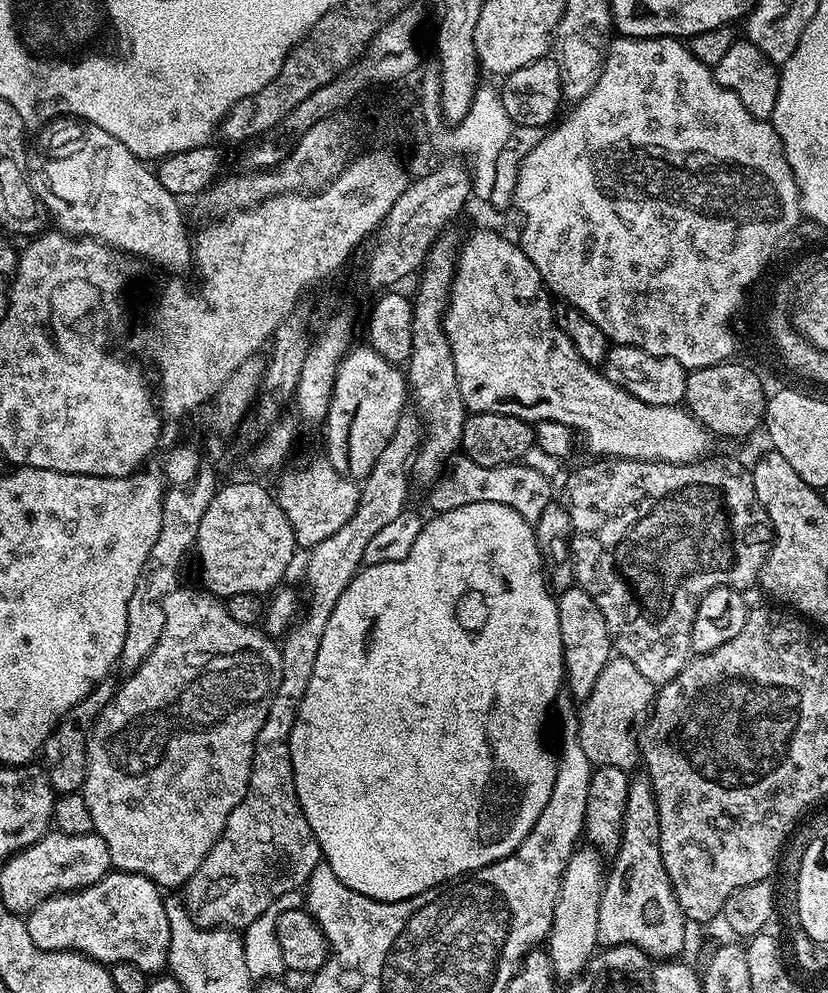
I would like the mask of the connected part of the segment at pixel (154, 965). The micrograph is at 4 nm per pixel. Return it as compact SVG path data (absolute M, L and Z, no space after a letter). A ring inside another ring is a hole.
M113 870L98 882L81 888L78 892L62 892L58 896L43 900L33 912L27 913L28 933L30 938L34 938L34 946L42 950L82 952L105 966L125 960L138 966L143 972L160 974L169 967L170 950L170 923L167 922L164 899L160 885L150 878L133 872Z

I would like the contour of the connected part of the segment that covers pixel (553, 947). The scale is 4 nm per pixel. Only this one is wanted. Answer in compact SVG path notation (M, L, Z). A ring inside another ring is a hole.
M577 847L560 879L558 898L554 902L552 930L546 941L546 951L552 959L552 970L557 977L579 976L598 951L598 902L606 879L606 864L600 859L601 853L595 847Z

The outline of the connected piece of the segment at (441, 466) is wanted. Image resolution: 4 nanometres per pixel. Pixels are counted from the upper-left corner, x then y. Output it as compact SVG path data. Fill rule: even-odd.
M445 230L440 233L440 236L432 243L432 249L428 251L428 257L424 259L424 266L418 273L418 279L420 279L420 281L416 284L416 296L414 295L414 299L412 300L412 353L406 365L406 384L410 389L411 403L412 400L416 403L416 405L414 405L415 411L418 413L420 419L424 421L424 440L420 443L420 449L412 463L412 480L415 481L415 483L424 484L423 486L431 486L436 483L437 478L443 474L445 468L447 468L448 461L452 459L454 453L460 448L460 439L462 438L462 430L464 429L464 421L466 419L464 399L458 390L458 378L454 370L454 358L450 354L450 346L448 345L446 334L444 333L444 310L448 305L448 291L452 288L452 279L456 273L456 257L461 243L461 237L456 237L455 234L452 233L452 230Z

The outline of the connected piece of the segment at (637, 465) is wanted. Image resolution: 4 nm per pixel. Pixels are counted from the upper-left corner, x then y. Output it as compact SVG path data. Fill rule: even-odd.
M600 458L596 464L584 464L576 468L568 476L564 484L562 503L570 514L572 523L572 570L575 583L594 602L598 602L598 610L602 610L602 618L606 618L606 626L612 635L612 647L621 656L625 656L645 678L654 685L670 682L678 675L693 655L690 646L690 630L694 626L694 614L698 614L700 600L710 590L715 588L747 589L747 584L755 585L760 578L760 571L772 549L772 523L758 502L758 494L754 494L754 482L751 471L743 468L736 460L712 460L705 458L695 464L671 464L661 460L617 460L615 458Z

